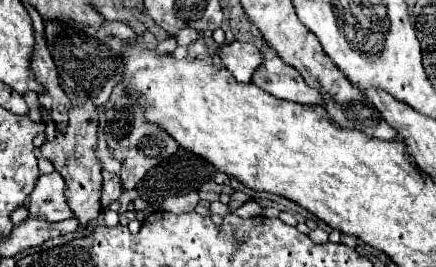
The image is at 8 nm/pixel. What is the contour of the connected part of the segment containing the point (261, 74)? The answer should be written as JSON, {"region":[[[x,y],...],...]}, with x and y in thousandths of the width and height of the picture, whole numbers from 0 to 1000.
{"region":[[[644,213],[612,221],[599,236],[594,266],[585,266],[580,311],[612,341],[626,363],[700,386],[700,393],[741,393],[741,356],[732,333],[713,326],[677,251],[644,228]]]}

